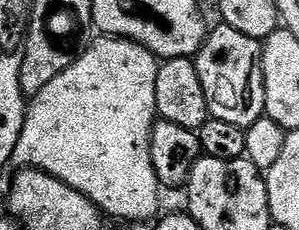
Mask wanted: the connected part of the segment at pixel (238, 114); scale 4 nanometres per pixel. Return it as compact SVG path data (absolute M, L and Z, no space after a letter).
M223 23L217 24L217 26L217 29L212 27L207 30L207 37L204 41L204 45L200 50L197 51L196 55L194 56L194 60L196 62L196 70L198 71L198 79L202 79L202 91L206 91L206 103L208 104L209 118L222 119L222 123L234 123L234 127L245 130L250 127L250 123L254 123L256 120L258 120L258 118L265 116L264 108L266 107L266 83L264 82L264 72L262 71L262 55L264 54L264 46L261 44L261 42L250 39L250 35L242 35L242 31L234 31L234 27L230 27L229 25Z

